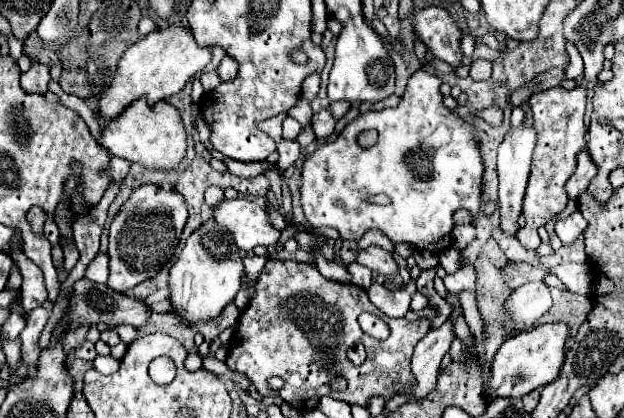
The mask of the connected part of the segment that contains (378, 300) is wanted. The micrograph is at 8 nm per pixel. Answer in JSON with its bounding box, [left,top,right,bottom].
[367,279,416,318]

